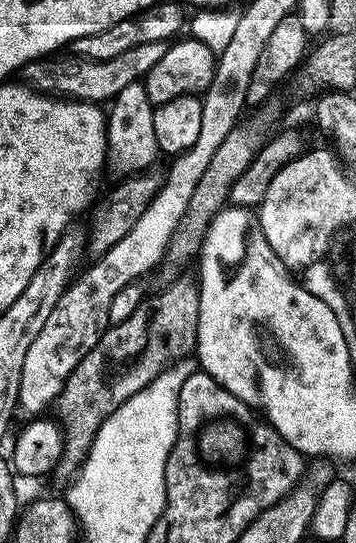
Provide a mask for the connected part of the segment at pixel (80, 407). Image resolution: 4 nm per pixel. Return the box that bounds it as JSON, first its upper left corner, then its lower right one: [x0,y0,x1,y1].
[57,275,199,470]

